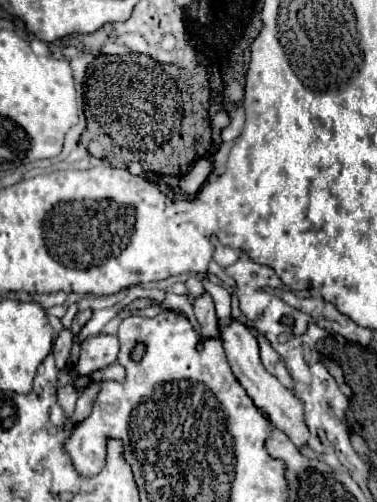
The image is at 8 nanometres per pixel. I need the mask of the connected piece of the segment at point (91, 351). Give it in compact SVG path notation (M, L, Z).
M99 334L95 338L87 338L85 342L81 342L79 362L75 368L81 376L89 376L95 370L103 370L103 368L115 364L117 352L119 352L117 336Z

